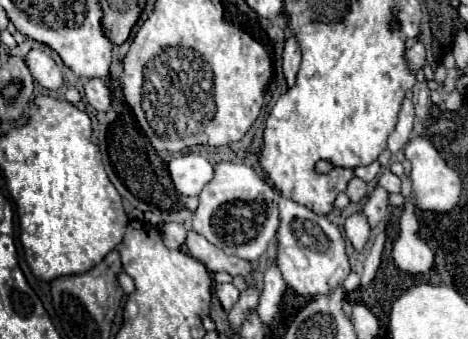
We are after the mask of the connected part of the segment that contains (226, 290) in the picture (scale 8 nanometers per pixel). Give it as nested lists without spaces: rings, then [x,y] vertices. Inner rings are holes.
[[[215,284],[215,294],[221,306],[225,308],[225,312],[229,312],[239,300],[239,290],[233,284]]]

